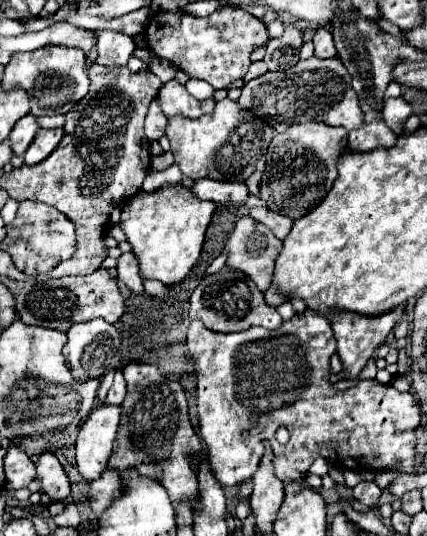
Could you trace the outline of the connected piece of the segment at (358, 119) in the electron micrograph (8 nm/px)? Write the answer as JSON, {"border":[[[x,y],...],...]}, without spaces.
{"border":[[[312,56],[308,60],[300,60],[286,72],[266,72],[264,76],[250,80],[242,88],[242,96],[238,102],[252,114],[262,116],[262,120],[266,120],[274,128],[274,132],[284,132],[292,124],[310,120],[330,126],[342,126],[346,130],[354,130],[364,124],[358,96],[350,88],[350,74],[340,58],[320,60]]]}

